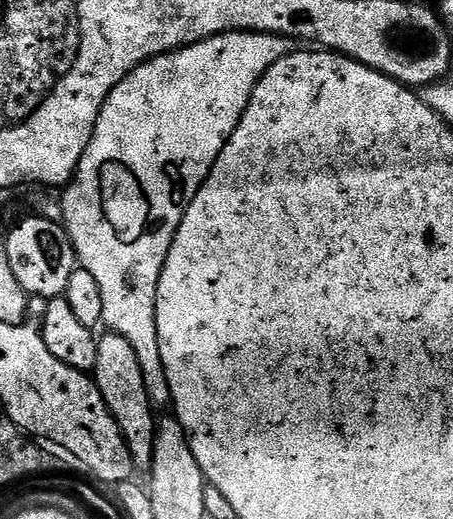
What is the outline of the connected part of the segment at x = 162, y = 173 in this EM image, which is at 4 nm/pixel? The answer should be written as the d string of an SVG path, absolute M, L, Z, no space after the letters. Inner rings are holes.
M238 32L235 34L220 34L214 38L209 38L205 42L197 42L194 46L186 46L175 50L171 54L161 54L157 58L149 59L142 66L136 66L120 84L113 87L113 91L107 96L107 100L99 112L99 120L95 124L91 144L87 144L87 152L80 164L77 165L77 173L73 181L64 187L65 199L59 202L59 214L63 219L65 230L69 233L73 250L77 253L80 269L91 272L91 276L95 276L95 280L99 284L99 292L103 296L103 316L101 321L104 329L123 336L123 340L127 340L127 344L131 344L131 348L135 348L139 368L143 368L143 384L147 388L149 402L154 408L168 407L171 402L167 376L163 368L163 356L159 356L159 332L157 331L157 289L159 288L159 276L163 272L165 257L171 248L175 232L179 228L191 200L197 194L197 189L205 183L205 177L215 164L219 152L223 152L227 140L235 132L235 128L255 92L259 80L280 58L290 53L290 43L278 35Z

